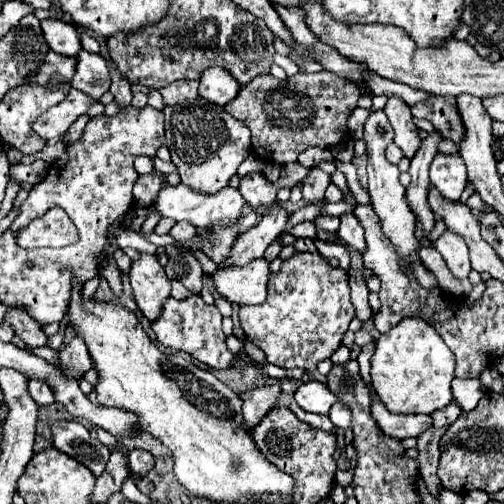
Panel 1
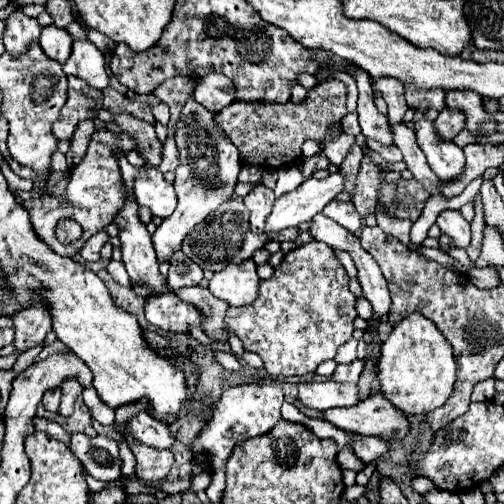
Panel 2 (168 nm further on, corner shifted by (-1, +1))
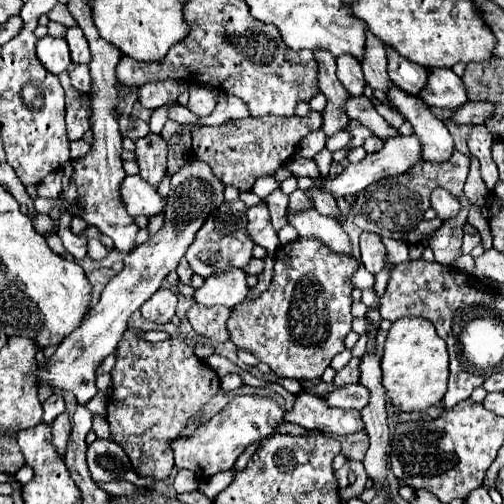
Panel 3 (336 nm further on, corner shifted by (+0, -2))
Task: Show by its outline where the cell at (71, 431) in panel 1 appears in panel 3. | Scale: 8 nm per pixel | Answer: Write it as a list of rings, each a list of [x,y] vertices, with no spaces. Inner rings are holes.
[[[97,439],[89,445],[87,465],[95,481],[129,481],[143,489],[155,483],[151,477],[137,475],[125,451],[111,439]]]

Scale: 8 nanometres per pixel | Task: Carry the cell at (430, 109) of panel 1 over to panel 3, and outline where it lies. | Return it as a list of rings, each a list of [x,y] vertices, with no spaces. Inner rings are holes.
[[[385,47],[385,53],[387,53],[387,73],[391,81],[403,91],[417,95],[427,83],[427,71],[421,65],[411,63],[409,59],[397,55],[393,47]]]

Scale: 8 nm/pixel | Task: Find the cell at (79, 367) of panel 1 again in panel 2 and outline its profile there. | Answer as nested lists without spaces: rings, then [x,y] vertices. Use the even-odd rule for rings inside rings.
[[[70,376],[70,378],[66,378],[62,382],[60,388],[62,388],[62,404],[60,404],[60,410],[58,412],[62,416],[68,416],[74,410],[74,400],[82,392],[82,386],[76,382],[76,376]]]

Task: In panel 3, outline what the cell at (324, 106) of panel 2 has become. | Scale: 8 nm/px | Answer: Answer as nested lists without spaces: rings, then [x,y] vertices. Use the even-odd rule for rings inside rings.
[[[311,111],[305,119],[299,119],[297,115],[289,119],[277,115],[263,115],[227,121],[221,127],[195,125],[191,129],[193,135],[191,149],[199,161],[205,161],[213,169],[213,175],[219,177],[225,187],[233,185],[239,189],[239,193],[243,193],[251,191],[253,183],[259,177],[273,175],[297,151],[297,143],[307,133],[317,131],[321,123],[323,123],[321,115]]]

